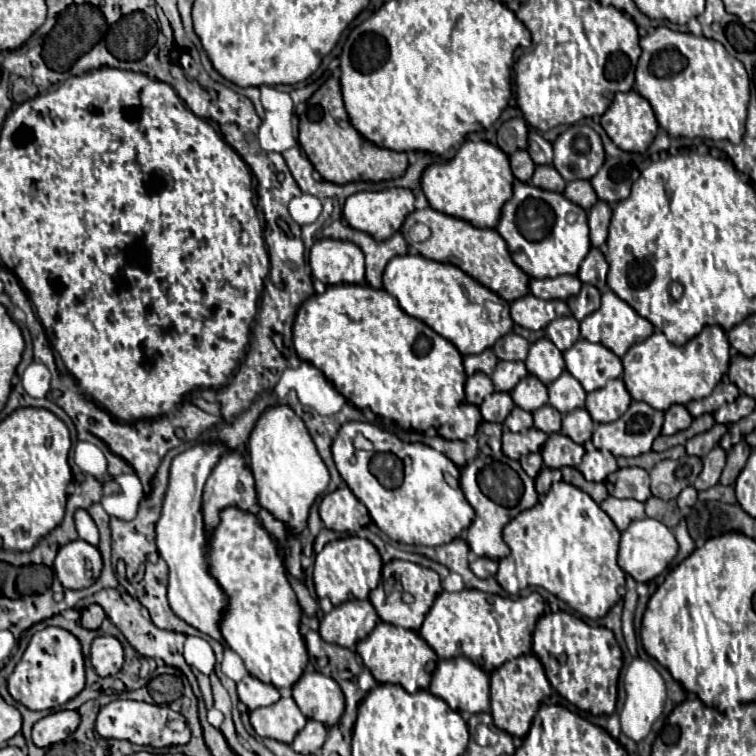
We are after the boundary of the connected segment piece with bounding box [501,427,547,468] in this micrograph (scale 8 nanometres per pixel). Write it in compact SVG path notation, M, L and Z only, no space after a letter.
M531 427L529 431L521 431L521 433L513 433L513 431L505 431L502 435L502 451L507 457L518 461L522 468L521 459L533 453L541 455L541 447L547 441L547 435L543 431L537 431L535 427Z

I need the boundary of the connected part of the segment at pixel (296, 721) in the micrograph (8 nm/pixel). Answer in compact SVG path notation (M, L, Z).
M289 695L269 707L251 711L249 719L259 737L271 737L281 743L291 743L307 723L307 717L301 715L301 709Z

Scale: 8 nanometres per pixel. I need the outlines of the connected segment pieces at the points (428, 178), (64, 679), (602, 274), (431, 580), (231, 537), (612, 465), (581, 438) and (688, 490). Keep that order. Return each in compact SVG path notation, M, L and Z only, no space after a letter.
M465 141L451 161L431 163L423 171L423 193L431 207L465 219L477 227L493 229L501 215L503 203L511 197L513 173L509 169L509 157L489 141Z
M45 627L37 631L31 637L15 671L7 679L7 687L15 701L23 703L27 709L33 711L57 709L59 705L77 697L85 687L83 653L77 637L61 627Z
M593 247L593 249L587 253L587 257L583 259L577 277L579 277L583 283L595 285L599 291L605 291L605 289L607 289L607 283L605 283L607 271L609 271L609 265L607 265L603 253Z
M389 561L383 565L381 583L369 593L369 601L373 603L381 621L391 623L395 627L417 631L423 623L425 613L431 609L439 593L441 593L441 579L433 569L421 567L411 561Z
M225 507L221 523L213 531L213 543L207 543L205 549L209 573L227 595L227 609L219 623L225 645L243 659L245 669L253 677L289 691L305 671L309 655L299 631L303 609L287 579L279 545L257 515Z
M587 447L585 459L579 465L579 471L585 475L587 481L605 481L605 477L617 471L617 461L609 451L601 451L595 447Z
M577 409L577 411L571 411L569 415L563 417L561 433L569 435L575 443L581 443L581 445L587 443L591 439L593 429L595 429L595 423L593 423L587 409Z
M685 487L685 489L679 493L679 497L677 497L679 509L689 509L689 507L695 505L695 501L697 501L697 491L695 491L695 487Z

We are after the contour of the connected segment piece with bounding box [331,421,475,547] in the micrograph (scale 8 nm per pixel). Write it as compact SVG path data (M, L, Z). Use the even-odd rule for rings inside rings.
M347 421L341 425L337 439L331 445L335 467L341 473L343 481L349 485L353 495L367 507L375 525L393 541L407 543L407 545L443 545L461 535L463 529L475 517L473 507L467 503L461 487L459 487L459 469L457 465L447 459L443 453L435 451L425 443L405 443L395 433L389 433L377 425L361 423L361 421ZM363 433L375 447L375 451L389 451L403 461L403 483L397 489L385 489L371 473L369 461L373 453L357 451L353 447L353 437Z

